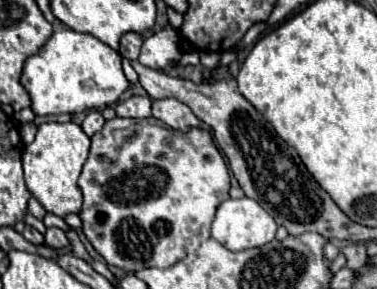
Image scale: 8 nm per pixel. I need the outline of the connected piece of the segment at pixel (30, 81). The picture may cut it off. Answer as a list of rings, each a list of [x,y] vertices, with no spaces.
[[[70,28],[54,30],[52,38],[24,62],[20,84],[28,92],[28,96],[32,100],[30,108],[36,116],[52,116],[52,114],[66,114],[66,112],[80,114],[80,112],[86,112],[92,108],[102,110],[102,108],[118,102],[120,94],[130,88],[130,84],[122,72],[122,56],[116,50],[112,50],[110,46],[106,46],[104,42],[100,42],[98,38],[94,38],[90,34],[74,32]]]

